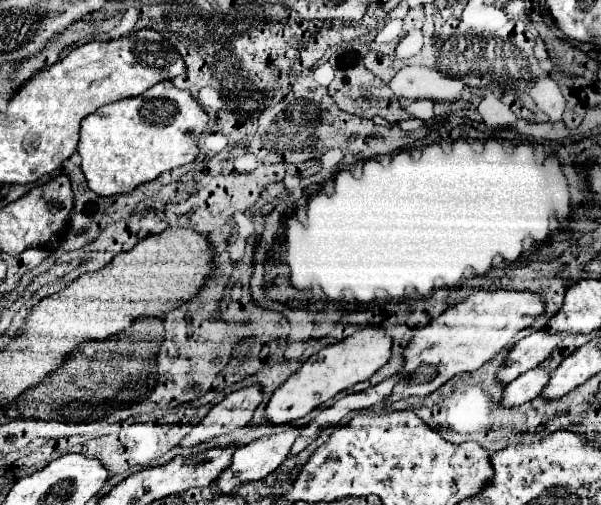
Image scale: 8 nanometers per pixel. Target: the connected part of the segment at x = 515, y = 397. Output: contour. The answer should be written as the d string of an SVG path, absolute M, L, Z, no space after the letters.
M537 365L529 371L525 371L521 377L517 377L515 381L511 381L505 387L501 405L517 407L525 401L531 401L533 397L537 397L541 393L541 389L545 389L545 381L549 381L549 371L543 365Z

